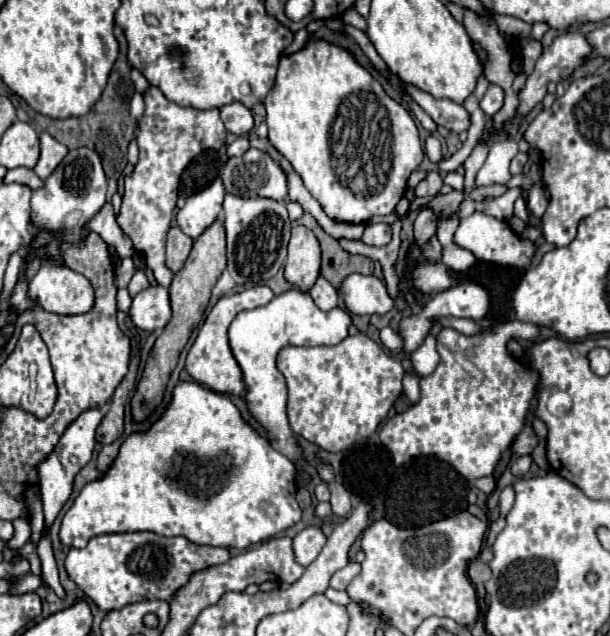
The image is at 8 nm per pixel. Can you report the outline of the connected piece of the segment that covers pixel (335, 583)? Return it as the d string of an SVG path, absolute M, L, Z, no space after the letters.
M348 563L344 569L336 571L330 579L330 587L332 589L338 589L338 591L344 591L348 587L348 583L360 573L360 563Z

